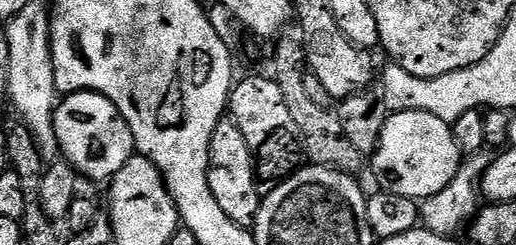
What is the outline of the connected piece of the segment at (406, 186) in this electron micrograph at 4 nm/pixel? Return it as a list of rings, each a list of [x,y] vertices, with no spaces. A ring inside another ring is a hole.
[[[403,111],[402,113],[389,113],[384,118],[381,134],[376,149],[371,154],[373,160],[373,173],[382,190],[391,195],[403,195],[407,199],[418,203],[431,195],[439,195],[451,179],[460,171],[463,164],[463,154],[455,143],[453,126],[450,122],[439,119],[427,111]]]

